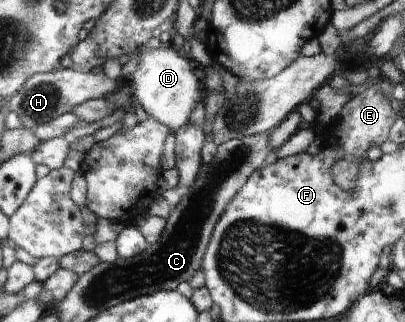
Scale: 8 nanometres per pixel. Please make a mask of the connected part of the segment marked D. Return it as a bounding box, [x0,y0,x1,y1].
[126,44,200,132]

